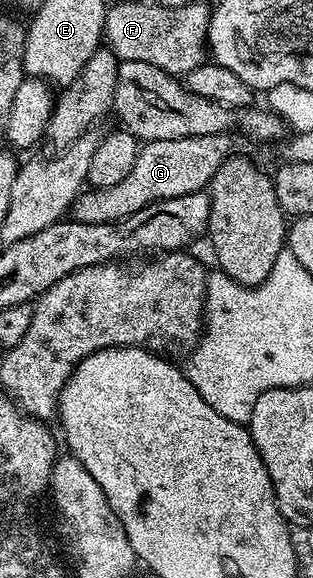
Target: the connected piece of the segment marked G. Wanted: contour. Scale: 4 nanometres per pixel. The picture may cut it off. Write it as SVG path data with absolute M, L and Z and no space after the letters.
M223 134L143 143L138 149L138 157L132 170L117 186L90 188L78 193L78 198L72 205L73 219L93 224L116 224L157 200L180 198L184 194L203 191L216 170L231 155L230 138Z

